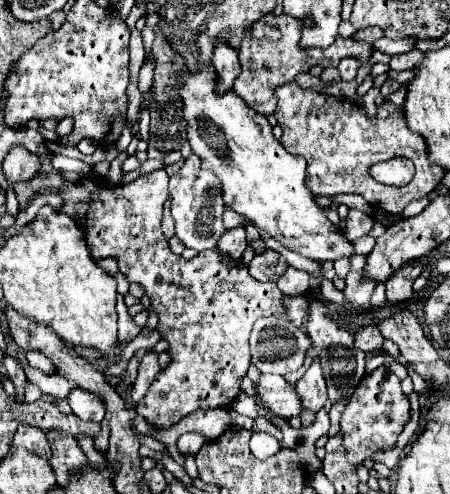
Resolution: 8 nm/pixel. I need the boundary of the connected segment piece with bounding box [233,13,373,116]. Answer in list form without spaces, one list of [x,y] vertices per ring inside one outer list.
[[[265,14],[257,24],[251,28],[251,36],[245,38],[239,50],[239,60],[241,60],[241,74],[233,84],[233,90],[237,96],[245,100],[255,112],[259,114],[273,114],[275,110],[275,88],[281,84],[291,82],[299,72],[309,72],[311,66],[321,64],[321,66],[337,66],[341,58],[357,58],[359,64],[369,62],[373,54],[373,46],[365,42],[357,42],[353,38],[343,38],[339,36],[327,50],[321,48],[301,48],[299,46],[299,30],[301,26],[311,26],[311,18],[297,20],[287,16],[287,14]]]

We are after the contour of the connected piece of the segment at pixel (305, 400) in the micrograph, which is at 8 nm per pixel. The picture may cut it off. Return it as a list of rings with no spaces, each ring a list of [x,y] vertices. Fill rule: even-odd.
[[[313,360],[313,364],[303,374],[303,378],[297,380],[295,388],[297,388],[297,394],[301,398],[303,408],[309,408],[313,412],[323,408],[323,404],[327,400],[327,384],[325,384],[323,372],[321,372],[319,360]]]

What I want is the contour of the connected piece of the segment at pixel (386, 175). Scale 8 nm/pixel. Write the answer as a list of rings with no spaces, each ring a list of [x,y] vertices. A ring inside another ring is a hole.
[[[401,156],[387,160],[383,164],[371,166],[371,176],[377,182],[385,182],[385,184],[391,184],[391,186],[407,184],[413,178],[413,174],[415,174],[413,162],[409,158],[401,158]]]

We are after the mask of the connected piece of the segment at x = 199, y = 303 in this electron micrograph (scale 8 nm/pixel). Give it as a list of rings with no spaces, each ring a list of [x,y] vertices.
[[[43,162],[43,170],[35,180],[11,184],[13,192],[17,194],[21,212],[27,210],[29,202],[43,188],[57,188],[57,194],[63,198],[63,206],[59,208],[59,212],[73,216],[73,220],[81,224],[87,236],[89,252],[97,256],[97,260],[107,258],[107,256],[117,258],[119,270],[129,278],[129,282],[137,282],[145,288],[147,296],[151,298],[151,308],[159,316],[157,332],[161,334],[161,340],[169,344],[167,354],[171,356],[171,364],[157,374],[149,392],[137,404],[137,414],[145,416],[147,422],[159,428],[171,428],[183,416],[191,414],[197,408],[205,408],[205,410],[207,408],[227,408],[241,392],[241,380],[247,376],[247,368],[251,366],[249,332],[255,320],[261,316],[269,316],[269,314],[283,316],[286,312],[287,319],[294,322],[295,326],[301,327],[309,310],[309,303],[304,294],[301,296],[281,294],[273,282],[255,280],[249,274],[245,264],[233,264],[233,260],[229,260],[229,256],[221,256],[217,248],[203,250],[193,260],[175,256],[161,230],[163,204],[169,198],[167,182],[169,182],[169,176],[163,168],[151,174],[139,176],[137,180],[129,184],[119,184],[119,186],[109,186],[109,182],[101,176],[85,176],[81,178],[81,182],[69,182],[63,178],[61,172],[57,174],[51,164]]]

